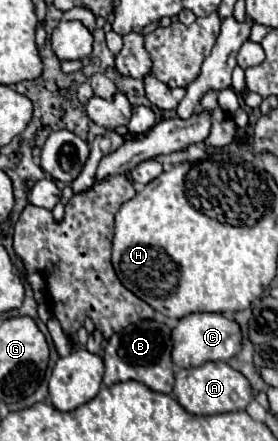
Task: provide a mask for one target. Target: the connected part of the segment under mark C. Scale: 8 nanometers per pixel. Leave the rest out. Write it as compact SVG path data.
M188 314L172 330L172 362L176 368L194 368L212 360L230 360L240 350L240 328L224 314Z

